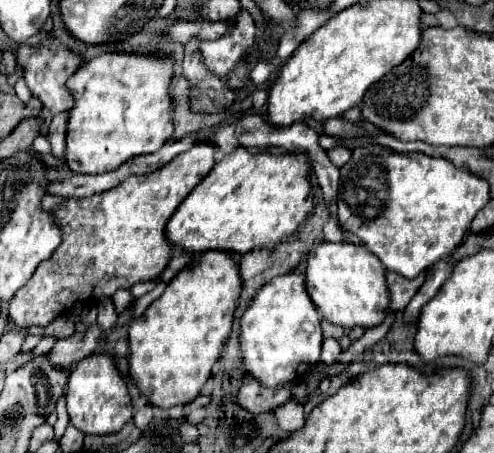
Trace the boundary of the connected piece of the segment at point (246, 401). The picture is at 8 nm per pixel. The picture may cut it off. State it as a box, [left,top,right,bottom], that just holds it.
[238,378,292,412]

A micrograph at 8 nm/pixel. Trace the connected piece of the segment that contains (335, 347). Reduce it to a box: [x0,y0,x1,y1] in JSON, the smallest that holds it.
[320,340,342,366]

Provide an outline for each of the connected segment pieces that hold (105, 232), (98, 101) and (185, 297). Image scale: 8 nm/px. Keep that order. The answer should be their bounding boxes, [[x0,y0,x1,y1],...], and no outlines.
[[8,142,216,326],[66,52,174,174],[128,250,240,408]]

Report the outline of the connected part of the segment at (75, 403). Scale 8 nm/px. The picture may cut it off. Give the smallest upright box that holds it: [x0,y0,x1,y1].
[66,352,134,434]

